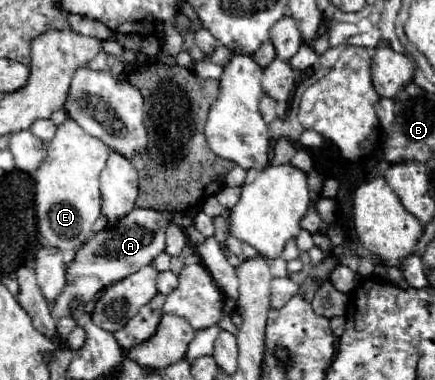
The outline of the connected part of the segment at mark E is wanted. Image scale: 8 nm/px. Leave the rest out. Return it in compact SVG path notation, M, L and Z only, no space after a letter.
M72 119L58 125L52 141L46 143L46 159L34 171L38 233L46 245L74 253L100 217L100 171L106 167L110 149L88 135Z

